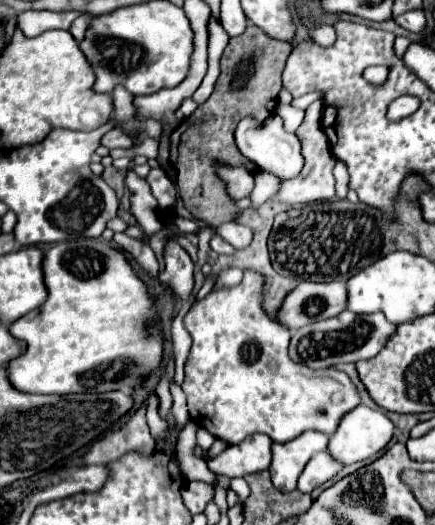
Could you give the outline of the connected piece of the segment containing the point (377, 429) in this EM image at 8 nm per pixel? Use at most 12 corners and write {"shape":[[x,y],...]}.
{"shape":[[356,406],[330,436],[342,466],[368,460],[392,438],[392,422]]}

